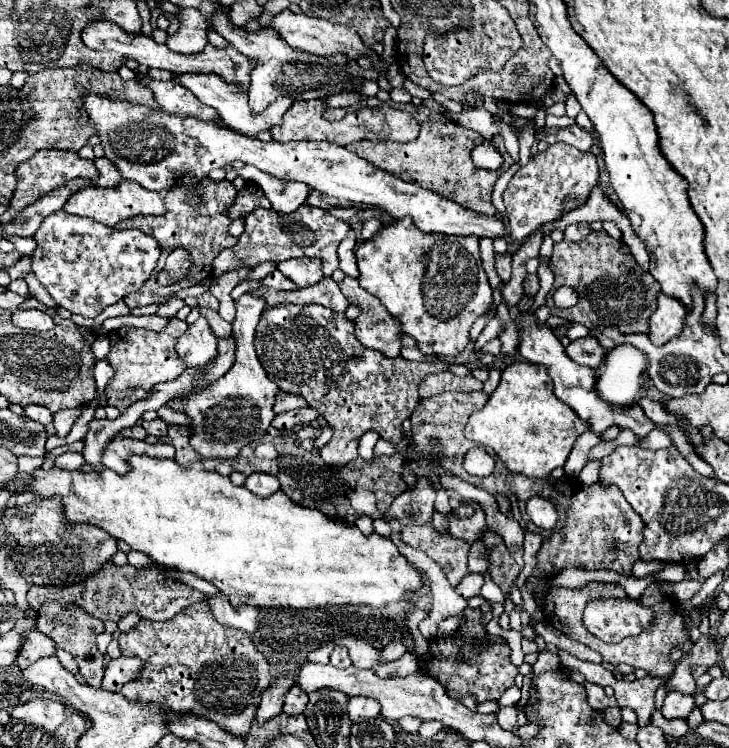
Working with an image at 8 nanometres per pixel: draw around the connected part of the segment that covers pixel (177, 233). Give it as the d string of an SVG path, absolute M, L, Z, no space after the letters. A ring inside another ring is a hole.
M207 180L207 192L203 194L203 204L197 204L197 206L191 206L187 202L191 192L194 192L191 188L187 188L186 193L184 188L171 188L167 192L167 198L165 198L167 212L163 216L137 216L137 218L131 218L131 220L121 220L115 228L117 230L127 230L131 226L131 228L139 228L145 234L155 236L155 240L159 240L159 246L163 250L161 258L167 258L167 254L173 248L185 248L195 258L195 268L189 274L189 286L195 286L211 272L213 258L221 250L231 248L231 246L237 244L237 238L233 238L229 234L231 220L227 218L227 206L235 198L237 190L235 190L233 182Z

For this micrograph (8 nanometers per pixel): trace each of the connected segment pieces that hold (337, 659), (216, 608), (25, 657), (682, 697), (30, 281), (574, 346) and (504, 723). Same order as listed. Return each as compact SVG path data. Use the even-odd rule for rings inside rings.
M335 646L335 650L331 652L331 664L337 668L347 668L351 666L351 658L345 646Z
M219 594L217 598L211 596L211 598L207 598L207 602L209 602L211 612L213 612L213 616L215 616L215 620L219 624L243 630L247 634L257 632L257 616L259 616L257 608L251 608L251 606L231 606L231 602L223 594Z
M33 630L33 632L29 632L29 638L27 638L27 642L23 644L23 648L17 656L17 666L21 670L25 670L25 668L29 668L29 664L33 664L33 662L37 662L45 656L53 656L55 648L57 646L51 638L47 638L45 634Z
M669 692L663 700L661 706L661 714L665 718L687 718L689 712L693 710L695 700L691 694L683 694L683 692Z
M28 274L25 278L28 285L29 294L43 302L45 306L56 309L57 303L51 298L48 292L43 288L41 283L37 280L34 274Z
M585 336L585 338L573 340L567 346L567 356L571 356L575 362L579 362L583 366L597 368L605 358L605 348L599 344L597 338Z
M507 706L507 708L499 708L497 712L497 722L503 730L509 730L509 732L517 732L519 730L519 724L517 724L517 714L519 710L515 706Z

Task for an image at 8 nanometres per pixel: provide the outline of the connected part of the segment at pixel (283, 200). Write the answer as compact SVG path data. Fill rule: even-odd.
M237 166L235 172L245 180L255 180L269 198L271 208L283 214L295 212L299 206L305 204L309 196L309 186L303 182L281 182L251 166Z

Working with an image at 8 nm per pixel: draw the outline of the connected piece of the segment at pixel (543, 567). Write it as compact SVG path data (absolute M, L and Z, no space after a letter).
M595 484L581 486L571 496L571 506L565 512L565 526L543 540L537 552L537 568L553 578L565 568L585 568L585 570L615 570L623 576L631 576L633 564L639 560L639 544L643 542L643 518L627 504L615 484Z

